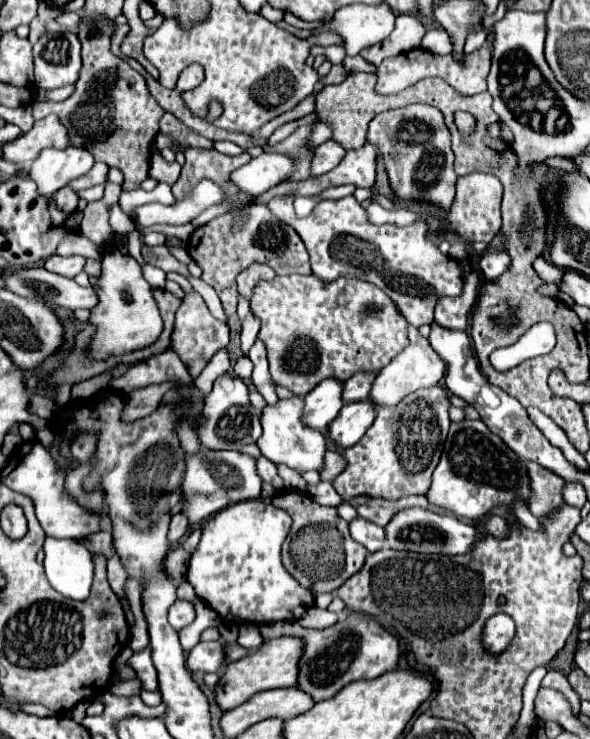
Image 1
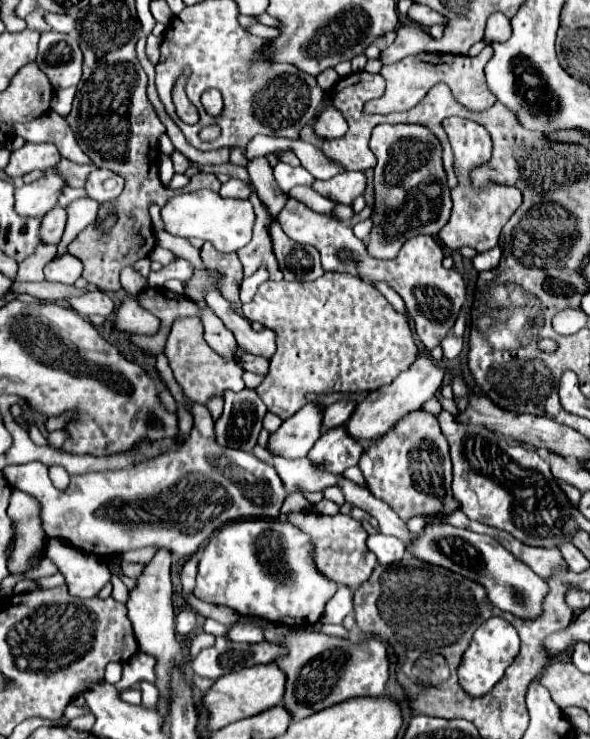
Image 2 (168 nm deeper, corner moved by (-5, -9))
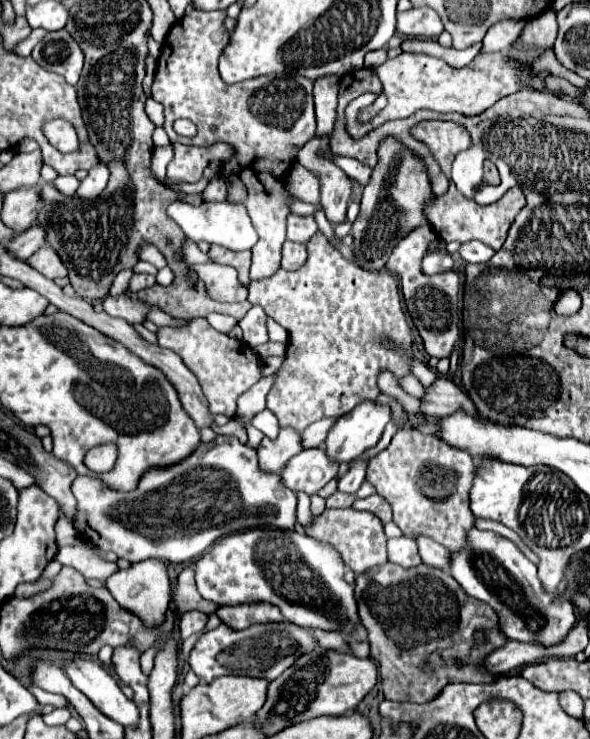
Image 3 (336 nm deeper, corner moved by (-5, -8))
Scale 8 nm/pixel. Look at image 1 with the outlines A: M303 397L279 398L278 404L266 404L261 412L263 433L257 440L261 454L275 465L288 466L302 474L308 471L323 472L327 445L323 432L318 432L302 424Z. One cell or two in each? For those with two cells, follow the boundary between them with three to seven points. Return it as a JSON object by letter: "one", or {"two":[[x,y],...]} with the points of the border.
{"A":"one"}

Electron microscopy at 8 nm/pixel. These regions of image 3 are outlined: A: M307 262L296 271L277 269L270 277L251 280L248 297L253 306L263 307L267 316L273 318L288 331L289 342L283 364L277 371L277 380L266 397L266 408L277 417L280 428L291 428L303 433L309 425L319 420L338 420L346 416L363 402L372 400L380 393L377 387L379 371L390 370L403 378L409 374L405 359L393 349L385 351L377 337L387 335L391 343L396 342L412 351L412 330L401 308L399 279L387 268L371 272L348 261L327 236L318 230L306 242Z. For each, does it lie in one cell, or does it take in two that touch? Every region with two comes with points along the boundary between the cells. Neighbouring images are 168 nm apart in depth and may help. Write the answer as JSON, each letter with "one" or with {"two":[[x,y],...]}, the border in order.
{"A":"one"}

